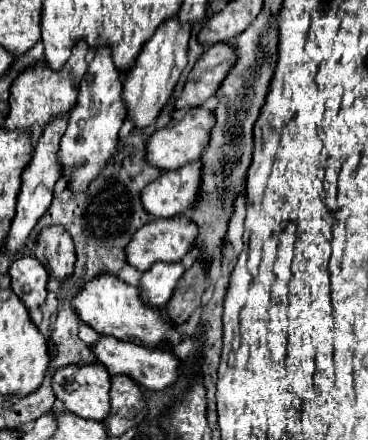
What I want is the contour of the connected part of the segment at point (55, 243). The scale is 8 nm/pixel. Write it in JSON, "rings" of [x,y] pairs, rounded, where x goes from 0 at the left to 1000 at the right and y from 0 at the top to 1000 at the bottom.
{"rings":[[[141,511],[114,520],[98,548],[98,584],[120,598],[120,607],[147,620],[163,639],[174,639],[201,616],[207,575],[190,530],[163,511]]]}

